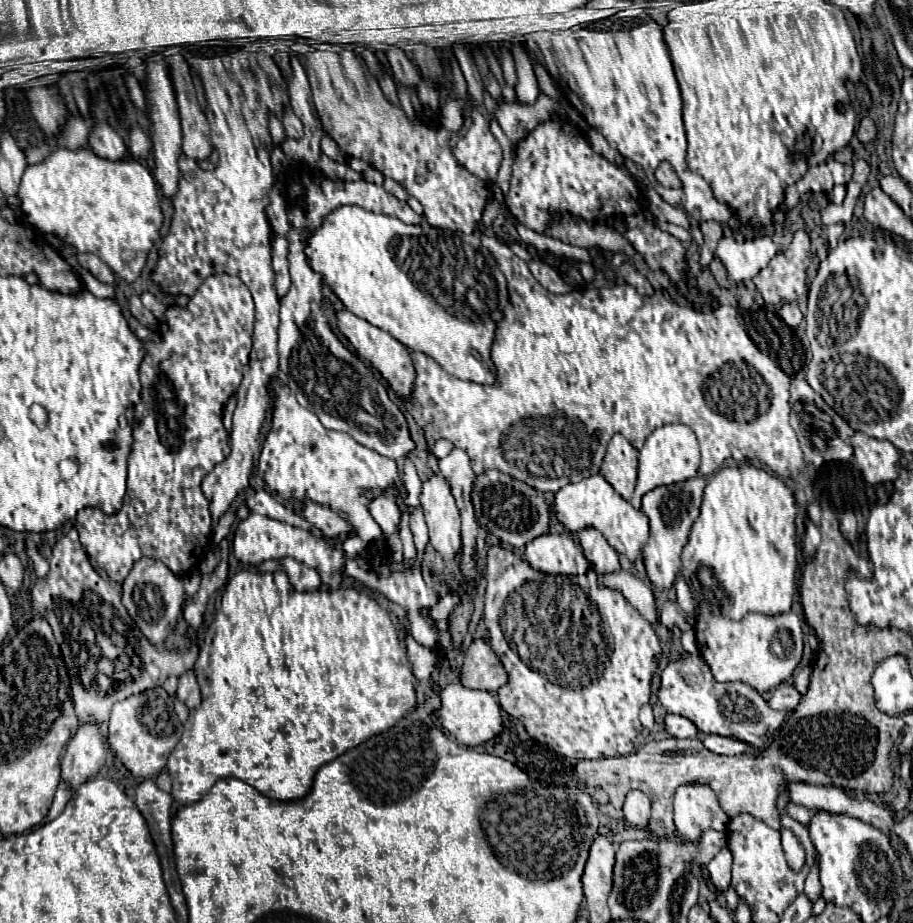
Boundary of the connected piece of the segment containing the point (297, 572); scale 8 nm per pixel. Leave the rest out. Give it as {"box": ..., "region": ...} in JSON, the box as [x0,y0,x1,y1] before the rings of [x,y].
{"box":[279,558,321,592],"region":[[[281,558],[279,564],[281,564],[281,570],[289,576],[289,582],[295,590],[305,592],[305,590],[317,590],[321,586],[319,574],[313,568],[305,566],[293,558]]]}

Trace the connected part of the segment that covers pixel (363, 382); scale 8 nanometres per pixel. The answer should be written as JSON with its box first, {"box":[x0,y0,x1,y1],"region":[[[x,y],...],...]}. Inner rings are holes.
{"box":[279,226,415,458],"region":[[[295,226],[289,228],[289,272],[291,272],[291,288],[287,296],[281,298],[281,324],[279,324],[279,368],[287,374],[289,378],[289,388],[295,392],[297,402],[315,412],[325,428],[331,430],[341,430],[351,434],[359,444],[379,452],[381,456],[387,458],[403,458],[407,456],[415,444],[409,436],[409,428],[405,422],[405,416],[401,410],[389,400],[387,390],[379,380],[375,380],[373,372],[353,354],[349,352],[341,340],[335,336],[335,332],[329,326],[329,320],[323,312],[323,278],[309,266],[309,258],[305,258],[305,238],[309,238],[309,230],[301,228],[297,230]]]}

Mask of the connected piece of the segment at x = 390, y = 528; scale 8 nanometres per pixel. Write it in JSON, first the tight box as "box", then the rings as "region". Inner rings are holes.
{"box":[369,494,399,534],"region":[[[377,494],[371,502],[369,502],[369,512],[373,516],[373,520],[381,526],[383,534],[393,534],[399,528],[399,506],[395,504],[393,496],[387,494]]]}

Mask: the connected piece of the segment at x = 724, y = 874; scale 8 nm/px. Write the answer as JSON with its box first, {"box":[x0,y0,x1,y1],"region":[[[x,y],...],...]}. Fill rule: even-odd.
{"box":[707,846,733,892],"region":[[[725,846],[725,848],[709,862],[709,866],[707,866],[713,884],[715,884],[721,892],[725,892],[725,890],[729,888],[729,884],[731,884],[731,866],[733,866],[733,856],[731,856],[729,846]]]}

